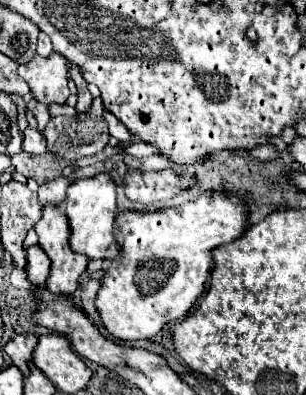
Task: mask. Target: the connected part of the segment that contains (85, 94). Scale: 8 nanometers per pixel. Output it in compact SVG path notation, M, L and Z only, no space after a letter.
M76 66L70 68L70 78L74 80L76 88L78 88L78 104L76 110L78 112L86 112L92 104L92 94L88 92L88 82L84 82L84 76L80 74L80 70L76 70Z

